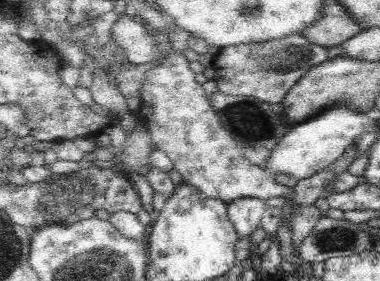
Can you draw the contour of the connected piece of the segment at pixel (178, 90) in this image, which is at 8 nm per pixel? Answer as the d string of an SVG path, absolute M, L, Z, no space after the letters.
M173 49L160 61L152 64L145 73L145 80L140 89L142 102L136 114L149 129L152 144L155 148L167 154L174 168L181 174L182 180L201 191L204 197L219 199L228 206L239 198L269 199L283 197L287 200L287 203L293 203L293 187L277 183L275 178L265 171L265 168L253 164L242 153L242 150L237 148L236 139L221 124L219 114L215 112L209 99L207 99L202 84L195 79L196 73L189 67L189 63L183 53Z

